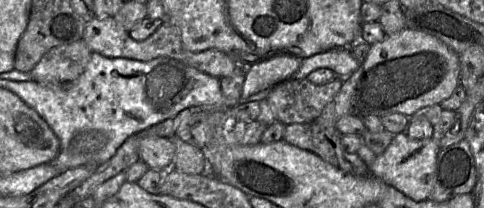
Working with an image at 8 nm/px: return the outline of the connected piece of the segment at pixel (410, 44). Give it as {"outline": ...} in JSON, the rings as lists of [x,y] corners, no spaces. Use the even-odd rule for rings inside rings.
{"outline":[[[405,27],[370,46],[365,61],[343,79],[338,94],[313,122],[323,127],[336,127],[337,121],[344,115],[381,118],[400,113],[411,117],[421,108],[439,105],[452,95],[459,84],[459,54],[438,38]]]}

